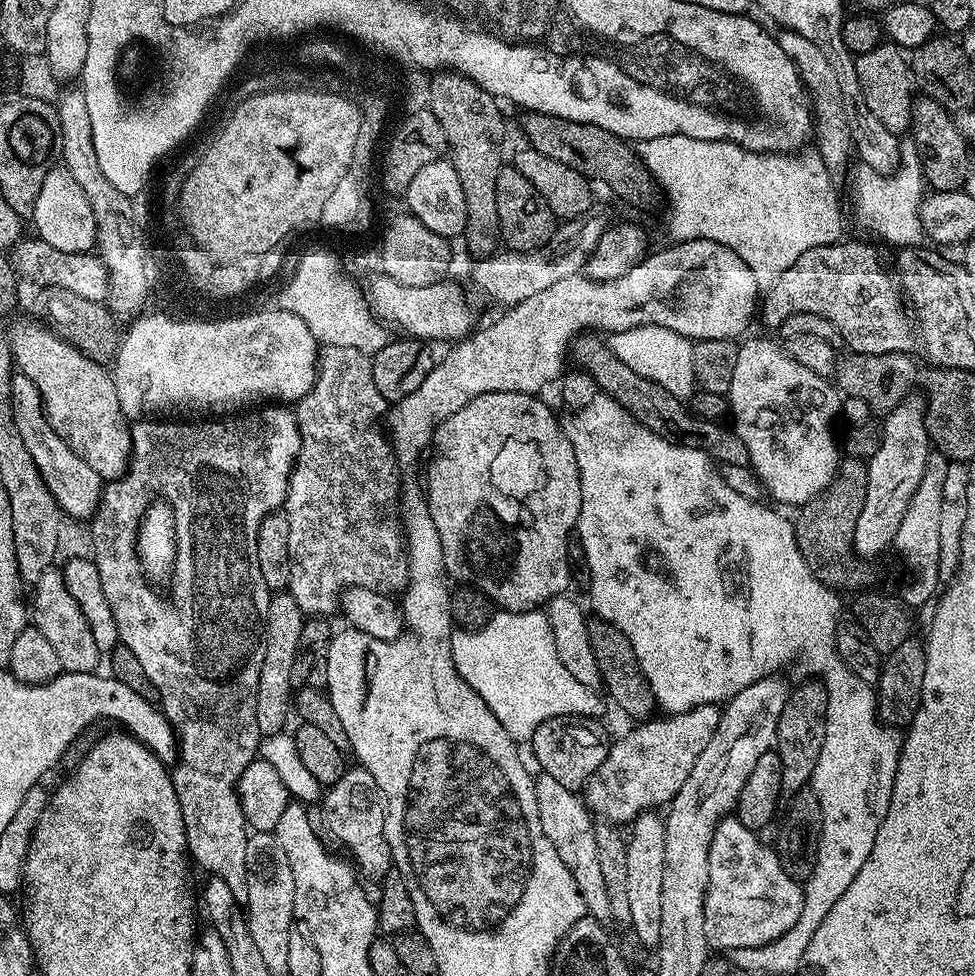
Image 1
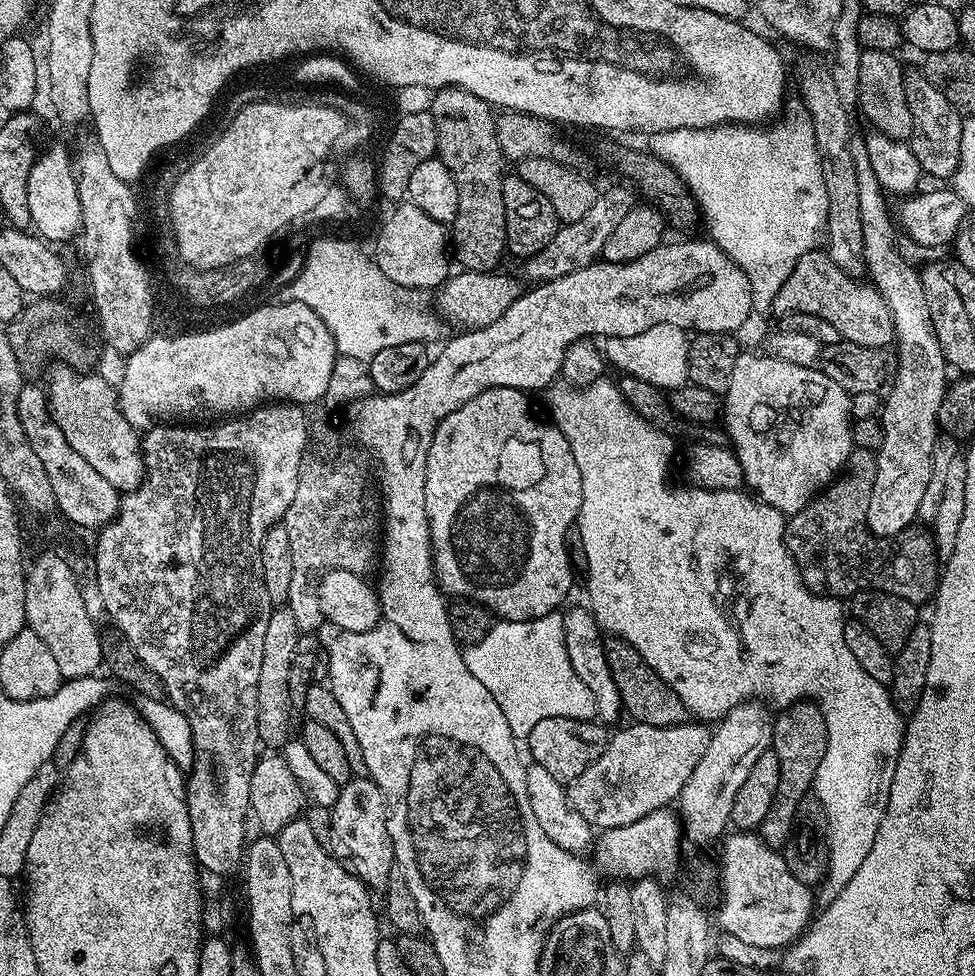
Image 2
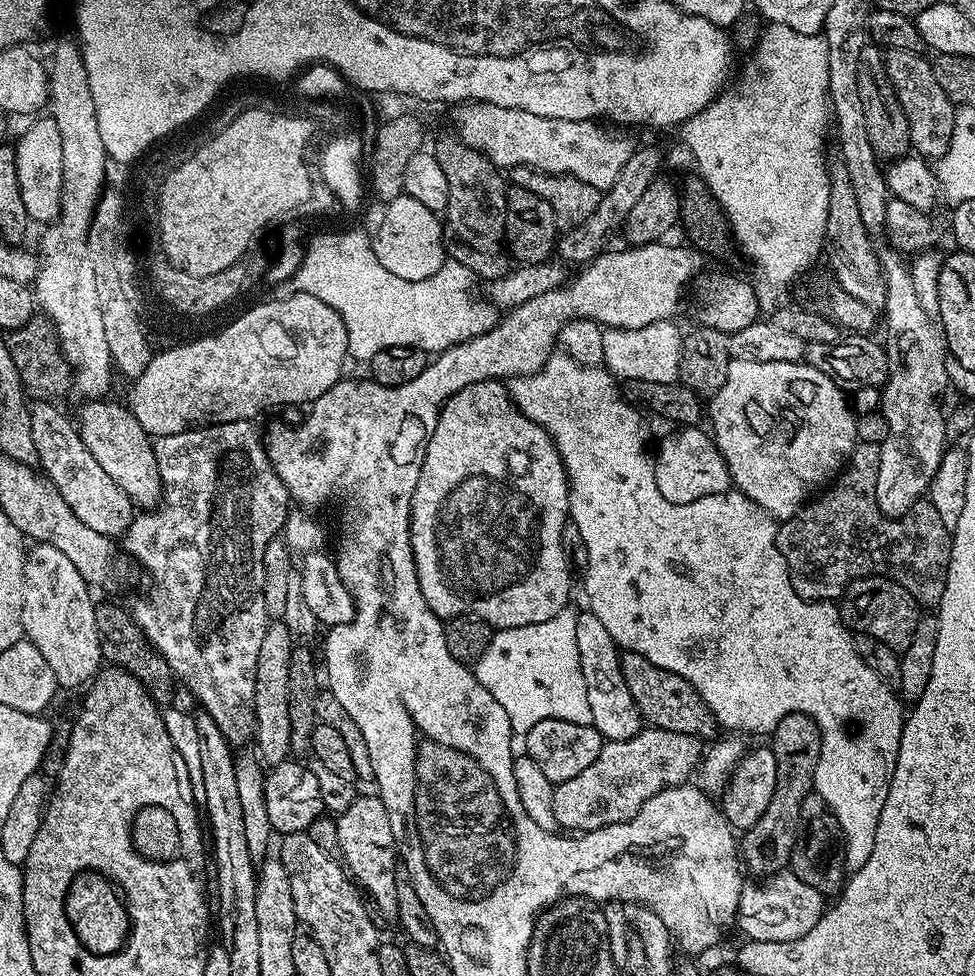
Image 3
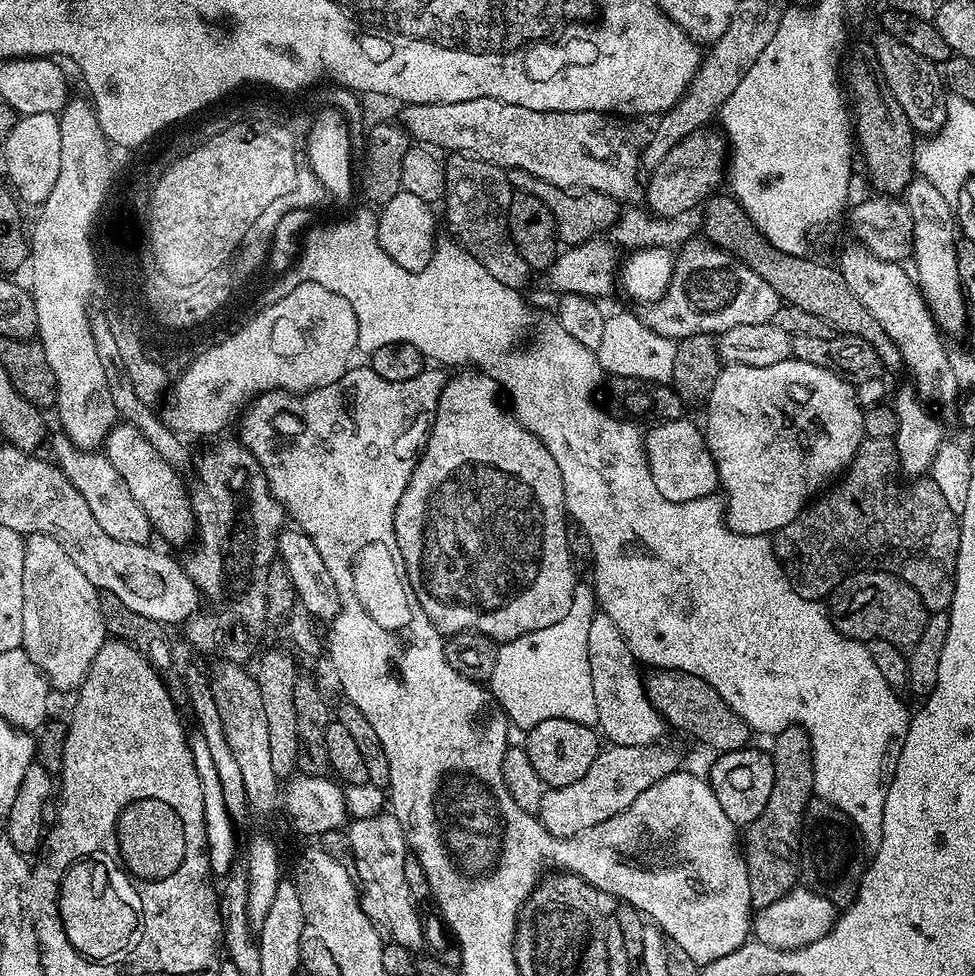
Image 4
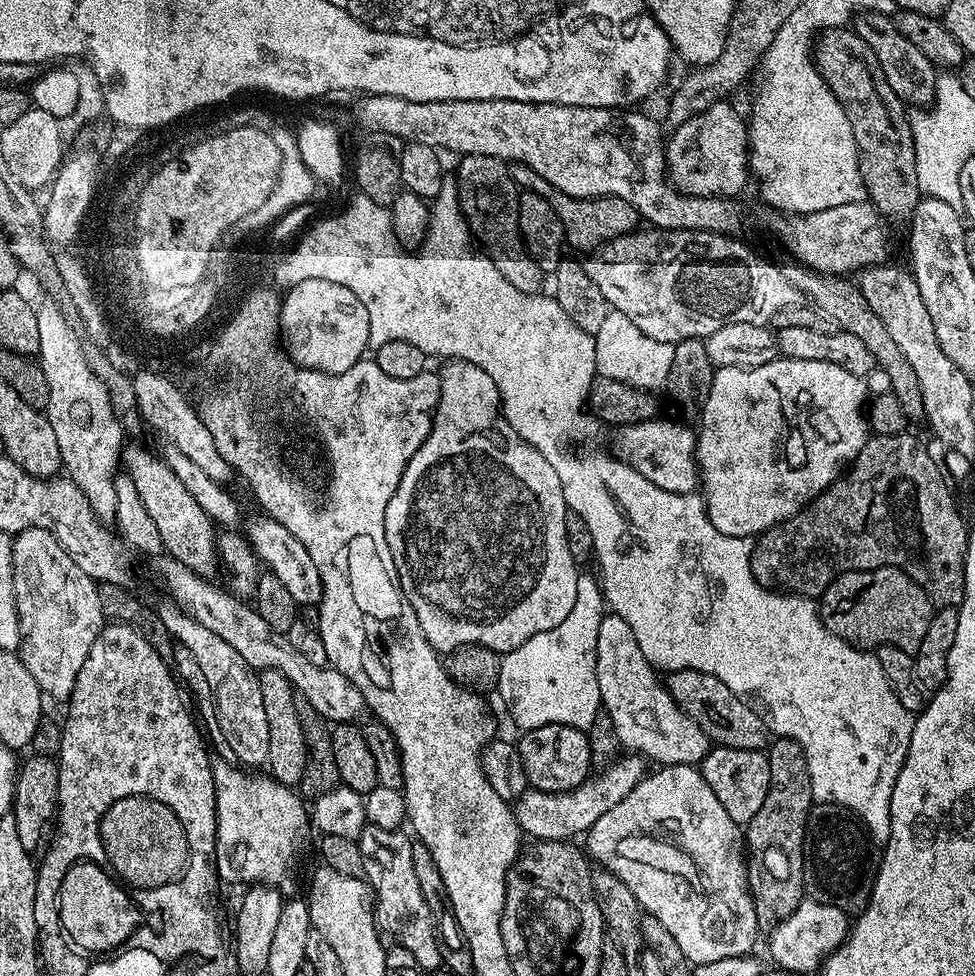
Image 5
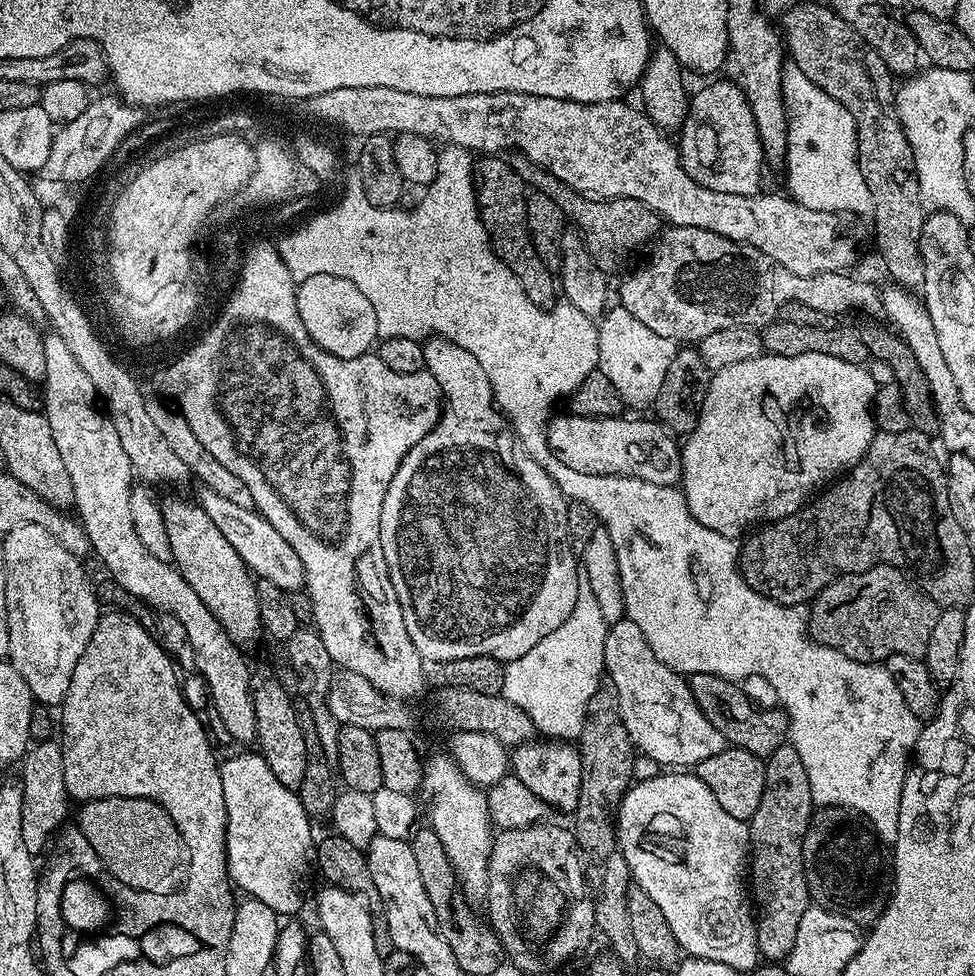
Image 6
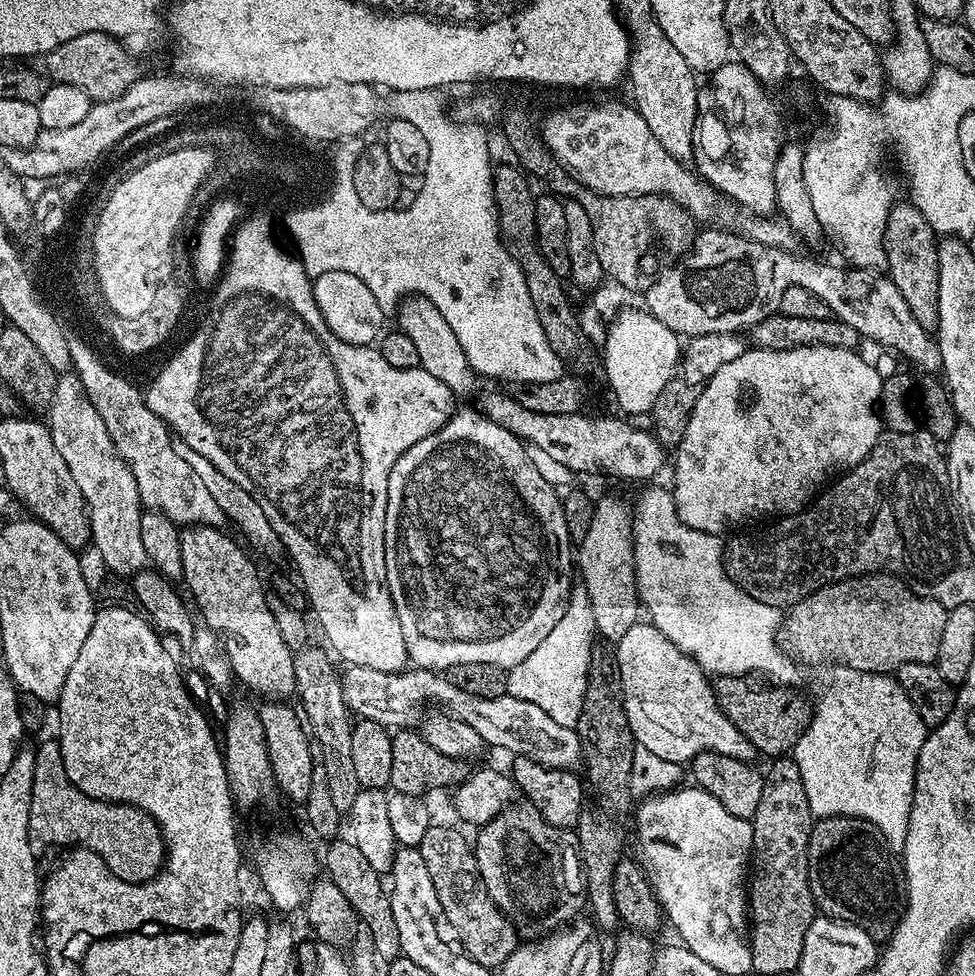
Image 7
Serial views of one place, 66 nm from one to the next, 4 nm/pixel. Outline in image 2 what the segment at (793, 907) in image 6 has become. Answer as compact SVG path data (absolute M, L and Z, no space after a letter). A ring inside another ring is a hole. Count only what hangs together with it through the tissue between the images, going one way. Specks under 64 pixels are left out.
M800 700L797 704L781 707L775 713L770 750L778 758L778 790L774 790L774 802L770 802L770 811L766 813L766 818L762 818L758 829L760 839L768 847L783 849L791 838L796 811L805 795L813 791L827 741L826 718L822 718L822 710L813 701Z

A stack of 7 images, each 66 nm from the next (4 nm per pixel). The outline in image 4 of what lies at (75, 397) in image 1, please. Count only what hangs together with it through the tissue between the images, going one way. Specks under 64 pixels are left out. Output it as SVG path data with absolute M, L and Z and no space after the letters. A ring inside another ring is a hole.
M127 422L117 423L105 436L102 452L114 470L122 474L134 502L142 506L142 514L146 514L152 523L153 533L157 537L161 536L172 544L184 544L188 539L193 539L197 531L193 497L184 489L184 484L180 481L181 473L154 450L154 446L143 437L139 429Z

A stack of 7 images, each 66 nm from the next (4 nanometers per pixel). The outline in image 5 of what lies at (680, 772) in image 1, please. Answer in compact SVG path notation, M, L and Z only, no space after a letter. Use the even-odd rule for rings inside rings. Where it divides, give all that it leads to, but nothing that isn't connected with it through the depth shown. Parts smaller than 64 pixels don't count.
M639 754L624 755L613 759L611 763L603 769L605 772L598 773L599 771L597 771L595 775L583 780L577 788L569 792L537 792L535 790L529 790L522 793L514 804L516 820L520 824L521 829L523 829L527 835L529 832L532 838L536 840L571 841L573 838L576 838L572 836L583 837L592 829L594 822L598 822L598 818L602 818L602 814L606 814L606 810L614 810L614 806L618 806L618 802L622 802L622 798L626 798L630 794L630 790L634 790L634 786L638 786L638 782L644 780L646 775L646 769L644 769L644 764L646 765L645 757Z

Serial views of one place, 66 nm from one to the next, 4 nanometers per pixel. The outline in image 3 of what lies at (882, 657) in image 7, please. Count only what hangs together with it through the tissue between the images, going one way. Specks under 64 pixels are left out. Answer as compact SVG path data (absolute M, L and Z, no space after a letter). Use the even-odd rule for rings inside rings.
M863 576L848 585L838 607L840 616L853 633L887 640L897 654L903 654L910 646L922 615L921 606L906 589L882 576Z

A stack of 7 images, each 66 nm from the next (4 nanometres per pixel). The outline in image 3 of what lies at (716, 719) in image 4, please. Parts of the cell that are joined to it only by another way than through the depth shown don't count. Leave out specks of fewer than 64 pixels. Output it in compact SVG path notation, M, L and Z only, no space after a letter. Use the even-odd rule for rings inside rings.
M621 651L620 665L622 678L626 678L626 686L630 689L630 696L638 706L641 717L651 727L699 736L704 742L711 741L717 735L715 734L716 730L718 731L716 717L712 715L712 711L706 706L698 690L694 690L694 686L686 682L686 678L670 670L662 670L662 666L654 666L654 662L642 658L642 654L637 652Z

